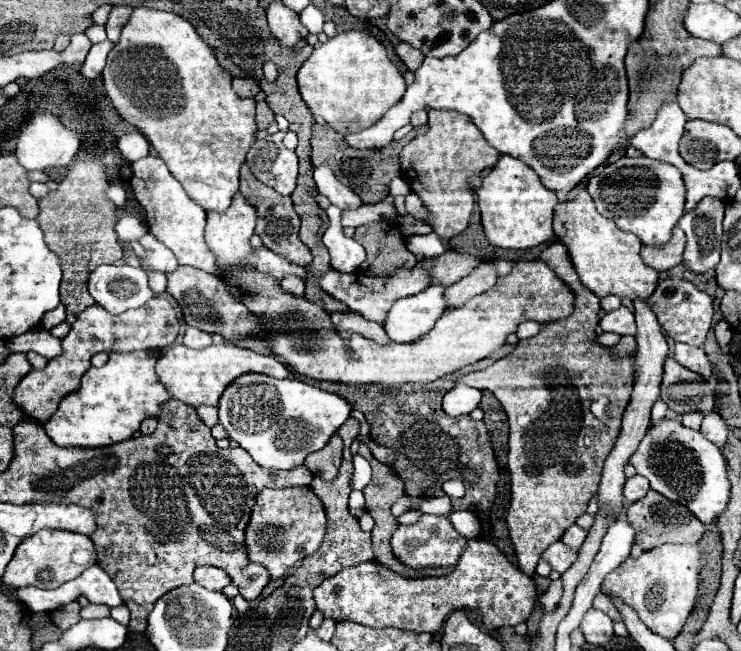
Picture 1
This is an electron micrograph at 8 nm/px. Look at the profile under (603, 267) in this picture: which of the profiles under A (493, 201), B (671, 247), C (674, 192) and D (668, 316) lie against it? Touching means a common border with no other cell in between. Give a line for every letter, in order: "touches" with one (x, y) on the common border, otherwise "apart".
A: touches (552, 219)
B: touches (644, 261)
C: touches (611, 219)
D: touches (653, 291)

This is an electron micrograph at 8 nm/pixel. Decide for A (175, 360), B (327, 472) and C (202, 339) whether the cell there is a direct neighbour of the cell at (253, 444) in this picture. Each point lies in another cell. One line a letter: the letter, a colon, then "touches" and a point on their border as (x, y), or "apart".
A: touches (247, 373)
B: touches (320, 448)
C: apart

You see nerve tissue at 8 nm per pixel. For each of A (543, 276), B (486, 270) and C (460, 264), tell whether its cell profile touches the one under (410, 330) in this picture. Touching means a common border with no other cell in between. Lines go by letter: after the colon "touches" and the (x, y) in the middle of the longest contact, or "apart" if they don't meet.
A: touches (422, 336)
B: touches (445, 299)
C: touches (439, 283)

